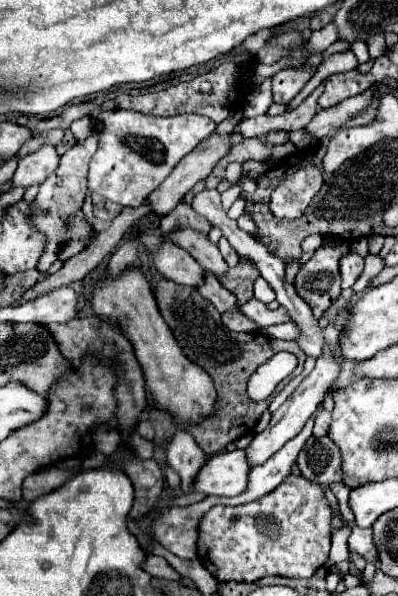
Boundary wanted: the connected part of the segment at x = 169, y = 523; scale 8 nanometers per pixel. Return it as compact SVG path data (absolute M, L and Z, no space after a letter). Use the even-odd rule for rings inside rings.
M206 497L188 507L170 507L162 511L162 515L150 523L154 539L176 557L194 559L198 531L196 521L200 521L200 517L218 503L224 505L224 497Z

